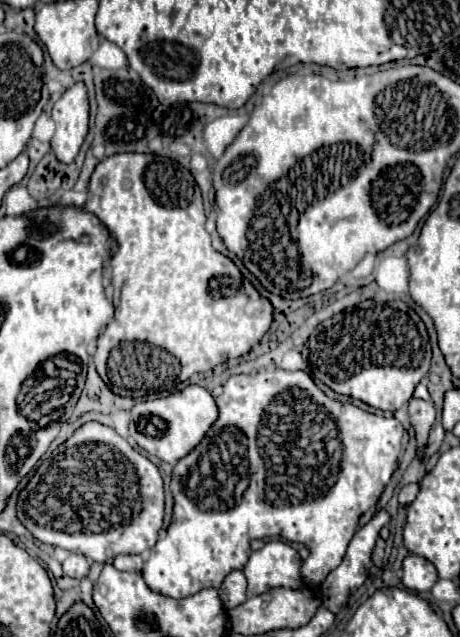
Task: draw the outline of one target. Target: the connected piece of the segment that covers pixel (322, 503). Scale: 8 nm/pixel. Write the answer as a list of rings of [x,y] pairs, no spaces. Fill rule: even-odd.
[[[275,368],[275,370],[261,370],[255,374],[229,376],[229,380],[223,384],[223,392],[215,398],[215,402],[219,408],[219,416],[213,422],[213,428],[209,428],[209,432],[205,434],[205,440],[201,440],[201,444],[197,444],[197,448],[193,448],[193,452],[189,452],[189,456],[183,456],[173,466],[171,486],[169,486],[173,500],[175,500],[173,520],[167,528],[167,534],[157,540],[157,544],[149,550],[149,558],[143,564],[141,574],[147,582],[147,586],[151,590],[155,590],[163,596],[171,596],[171,598],[185,598],[185,596],[197,594],[199,590],[205,590],[205,588],[219,588],[223,578],[229,572],[241,570],[247,564],[249,554],[251,554],[251,548],[249,548],[251,540],[269,538],[269,536],[283,536],[291,542],[303,542],[311,550],[311,556],[303,562],[301,576],[303,576],[305,584],[319,586],[325,580],[325,576],[341,564],[341,560],[345,556],[345,548],[357,530],[359,516],[377,504],[383,488],[389,484],[393,472],[397,470],[397,458],[401,452],[401,438],[403,438],[401,422],[391,414],[385,414],[385,416],[371,414],[371,412],[365,412],[365,410],[353,406],[351,402],[339,402],[339,400],[329,398],[323,390],[317,388],[313,378],[305,370],[287,372],[287,370]]]

